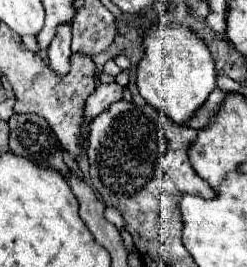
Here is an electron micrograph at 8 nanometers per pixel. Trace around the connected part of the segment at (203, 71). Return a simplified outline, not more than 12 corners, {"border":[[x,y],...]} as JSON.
{"border":[[184,24],[144,30],[142,98],[188,124],[216,88],[206,44]]}

